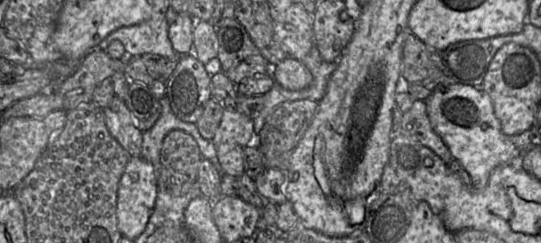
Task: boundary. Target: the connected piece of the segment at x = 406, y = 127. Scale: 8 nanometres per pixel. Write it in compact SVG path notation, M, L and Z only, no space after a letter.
M414 100L410 110L403 114L400 131L406 136L418 140L432 150L445 164L453 160L448 147L431 126L426 104L422 100Z

